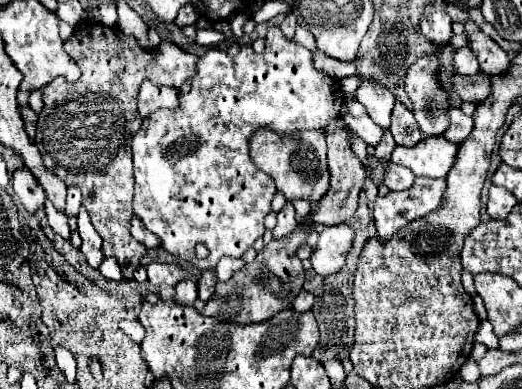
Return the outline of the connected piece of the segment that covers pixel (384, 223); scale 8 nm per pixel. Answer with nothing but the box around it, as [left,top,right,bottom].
[373,178,445,244]

